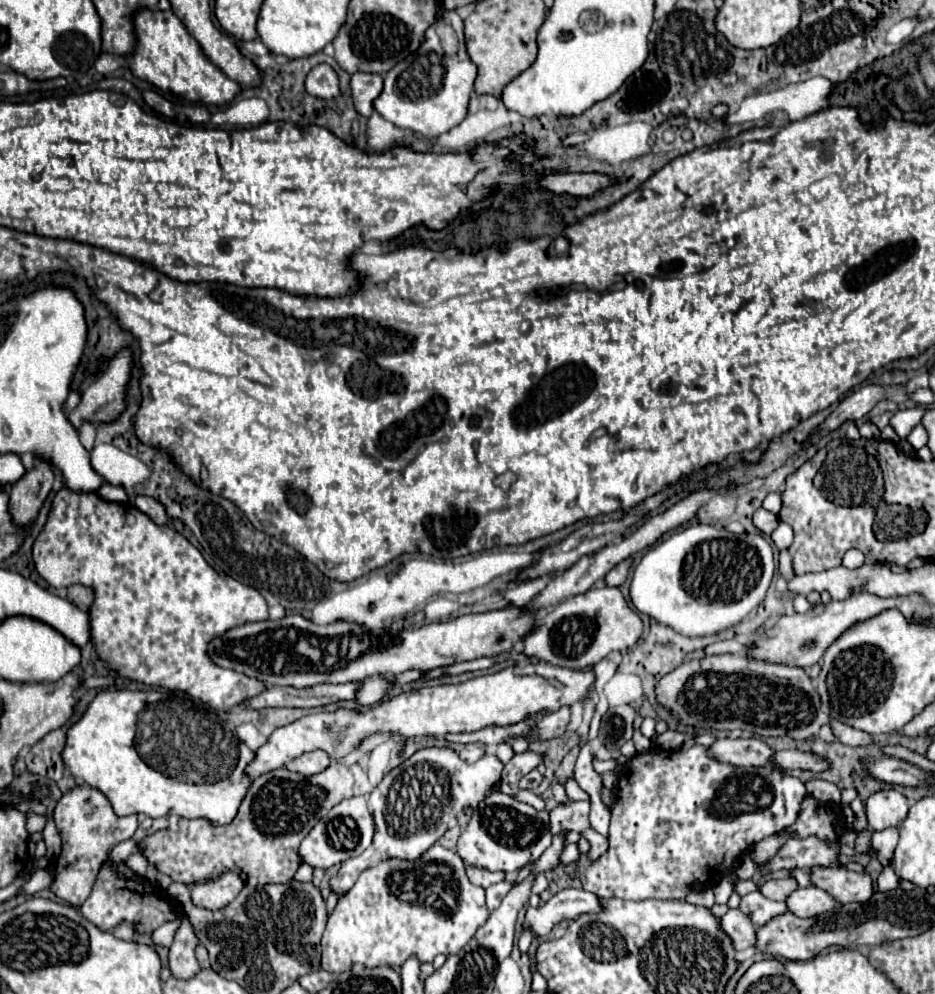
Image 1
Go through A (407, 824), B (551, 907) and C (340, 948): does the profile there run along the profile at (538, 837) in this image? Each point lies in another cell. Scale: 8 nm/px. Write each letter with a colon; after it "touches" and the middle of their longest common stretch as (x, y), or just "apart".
A: touches (482, 800)
B: apart
C: touches (460, 857)

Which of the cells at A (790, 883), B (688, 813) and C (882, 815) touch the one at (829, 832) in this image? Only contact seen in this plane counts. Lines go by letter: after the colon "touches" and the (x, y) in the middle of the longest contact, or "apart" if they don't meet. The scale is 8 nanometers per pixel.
A: apart
B: touches (798, 814)
C: apart

